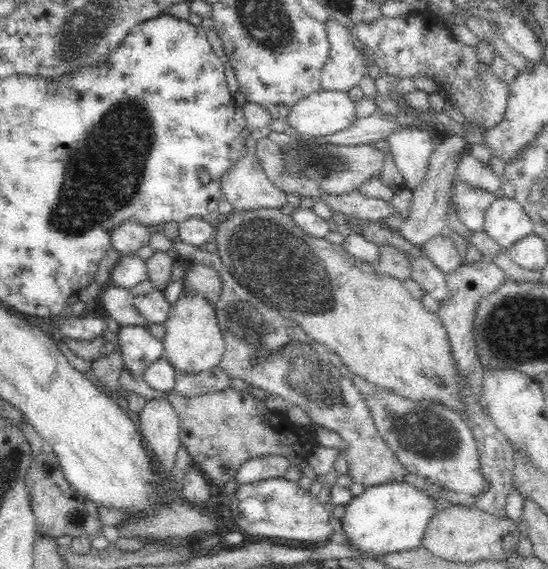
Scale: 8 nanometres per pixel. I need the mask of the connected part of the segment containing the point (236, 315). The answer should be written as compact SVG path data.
M231 271L220 274L223 288L221 296L215 301L216 315L224 336L226 349L221 355L219 365L230 378L239 378L248 385L262 388L267 393L281 396L288 405L298 405L310 416L312 426L323 426L337 432L349 448L346 460L348 473L357 483L374 487L381 484L409 484L409 470L401 463L397 453L389 447L375 426L367 397L358 389L356 382L343 376L339 366L329 358L330 351L321 341L313 339L295 321L278 315L277 311L255 299L246 288L239 284Z

